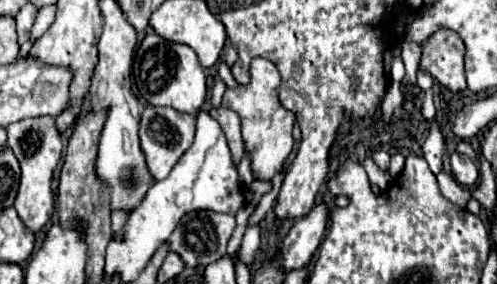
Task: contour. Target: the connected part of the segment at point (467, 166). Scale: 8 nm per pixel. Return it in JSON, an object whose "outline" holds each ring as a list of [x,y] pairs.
{"outline":[[[452,151],[450,153],[450,165],[452,165],[452,175],[460,185],[470,187],[478,181],[478,167],[470,157],[466,157],[458,151]]]}

